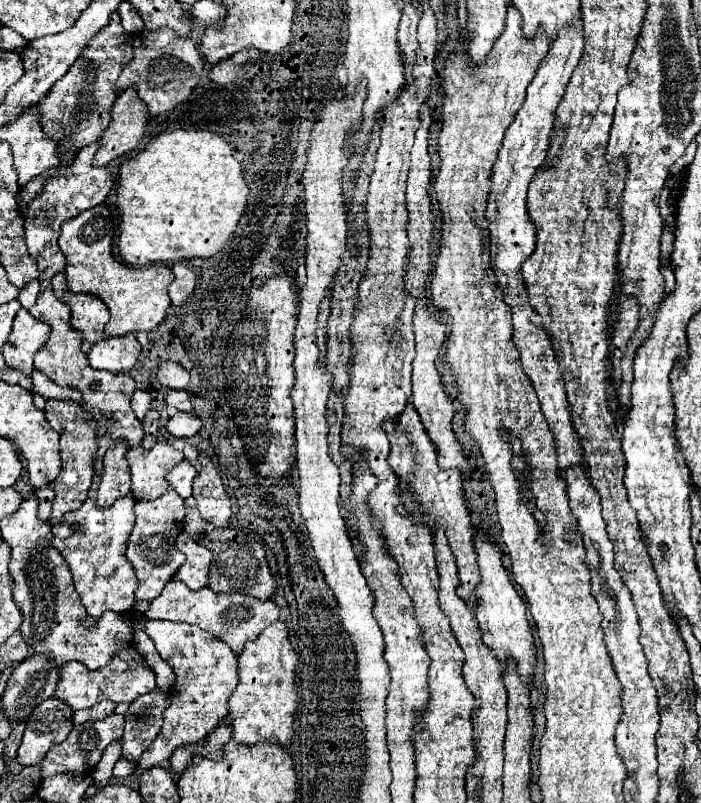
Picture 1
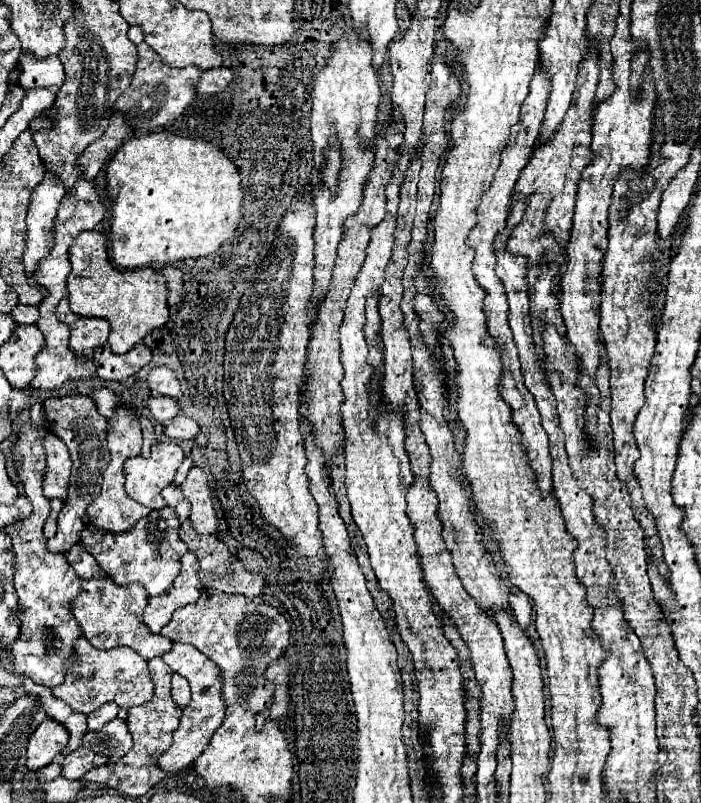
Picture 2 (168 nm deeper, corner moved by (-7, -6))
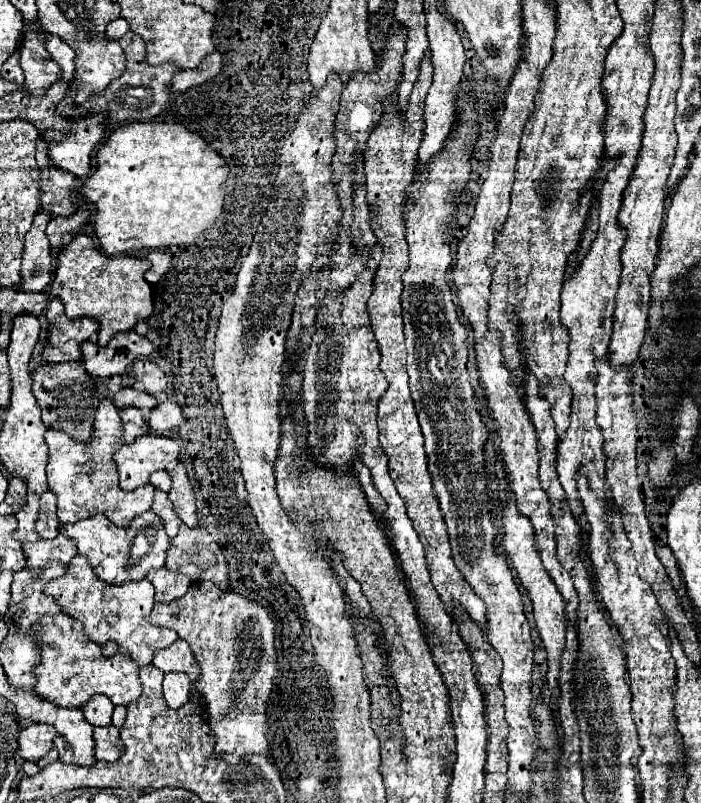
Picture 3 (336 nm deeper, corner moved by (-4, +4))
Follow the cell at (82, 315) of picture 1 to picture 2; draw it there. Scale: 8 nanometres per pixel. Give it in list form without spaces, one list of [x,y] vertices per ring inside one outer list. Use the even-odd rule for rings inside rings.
[[[68,297],[60,299],[60,303],[56,307],[56,315],[60,321],[70,325],[70,329],[72,329],[70,349],[76,351],[78,355],[92,357],[96,347],[106,345],[108,335],[110,335],[110,323],[106,319],[88,319],[88,317],[80,317],[80,315],[72,313]]]

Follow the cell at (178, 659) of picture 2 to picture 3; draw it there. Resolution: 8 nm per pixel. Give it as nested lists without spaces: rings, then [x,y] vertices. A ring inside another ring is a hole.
[[[177,639],[171,647],[159,649],[153,659],[161,659],[161,665],[159,667],[165,673],[169,673],[169,671],[183,671],[183,673],[187,673],[191,677],[193,685],[195,685],[195,681],[201,675],[201,669],[197,665],[195,657],[191,655],[189,645],[185,641],[181,641],[181,639]]]

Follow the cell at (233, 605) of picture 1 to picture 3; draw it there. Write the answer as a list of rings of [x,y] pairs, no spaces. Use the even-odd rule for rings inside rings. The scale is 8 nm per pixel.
[[[195,581],[189,591],[167,605],[157,603],[151,611],[151,623],[157,627],[167,627],[177,631],[179,639],[187,641],[195,661],[201,667],[201,677],[195,683],[199,695],[207,701],[209,725],[215,735],[215,753],[235,753],[235,755],[253,755],[253,753],[271,753],[271,741],[267,739],[267,715],[265,707],[273,687],[273,677],[277,675],[277,651],[275,651],[275,623],[269,611],[255,601],[243,599],[235,593],[219,591],[211,581]]]

